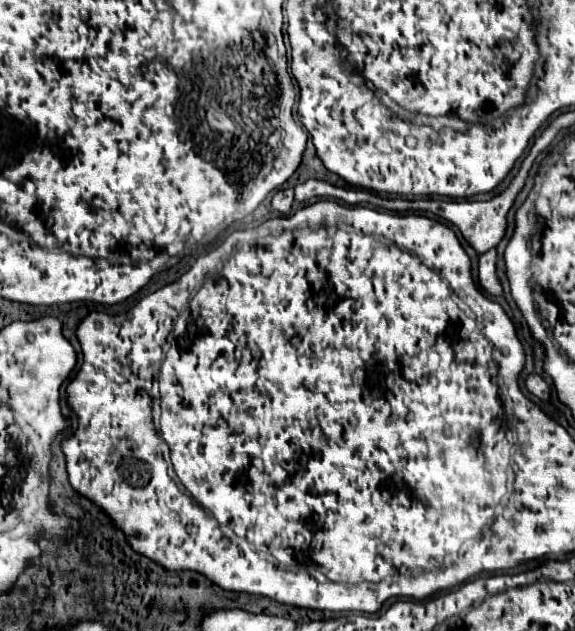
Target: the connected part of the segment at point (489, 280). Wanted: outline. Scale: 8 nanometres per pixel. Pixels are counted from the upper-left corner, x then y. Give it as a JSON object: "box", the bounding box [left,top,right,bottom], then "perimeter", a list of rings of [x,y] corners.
{"box":[479,248,503,296],"perimeter":[[[491,248],[489,252],[481,254],[479,258],[479,284],[491,294],[491,296],[501,296],[503,286],[497,274],[497,248]]]}

